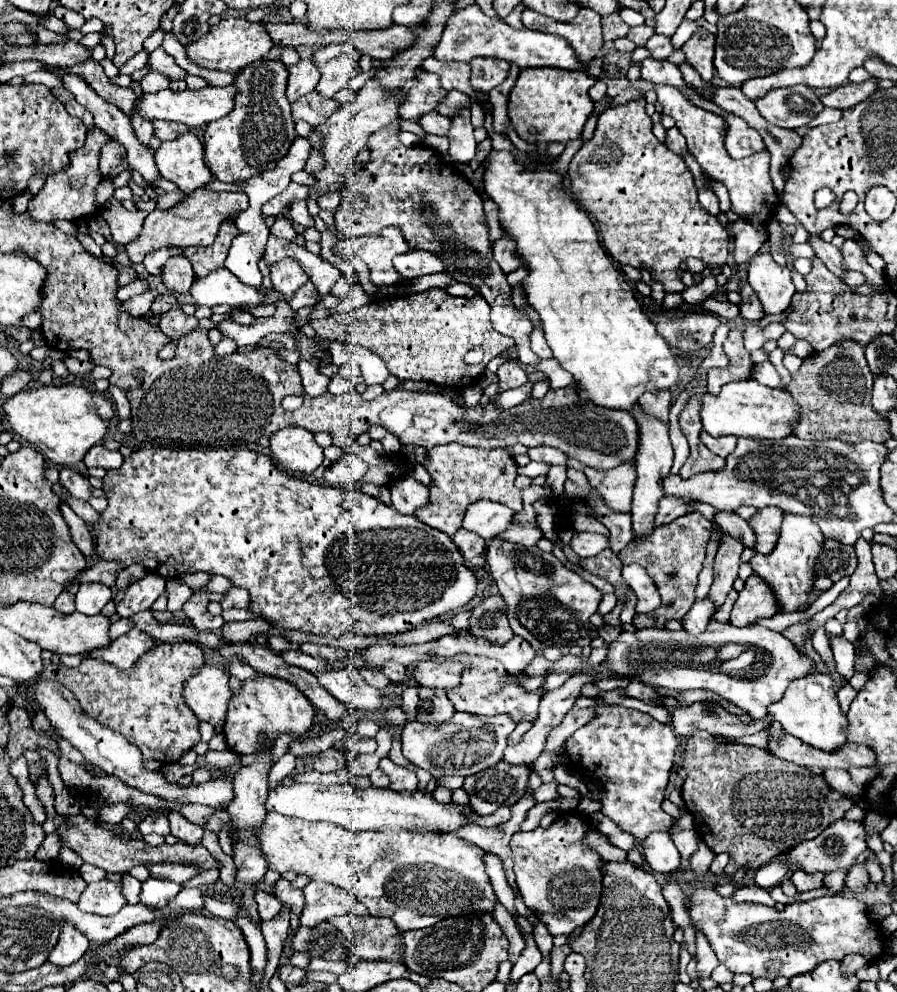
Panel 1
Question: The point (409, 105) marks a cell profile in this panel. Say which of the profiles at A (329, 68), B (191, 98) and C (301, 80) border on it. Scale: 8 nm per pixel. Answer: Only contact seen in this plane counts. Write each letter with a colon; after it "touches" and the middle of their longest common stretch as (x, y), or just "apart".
A: apart
B: apart
C: apart

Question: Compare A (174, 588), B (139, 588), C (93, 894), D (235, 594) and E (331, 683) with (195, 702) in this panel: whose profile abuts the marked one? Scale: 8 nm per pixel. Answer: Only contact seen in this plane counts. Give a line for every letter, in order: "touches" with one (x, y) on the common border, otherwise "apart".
A: apart
B: apart
C: apart
D: apart
E: apart

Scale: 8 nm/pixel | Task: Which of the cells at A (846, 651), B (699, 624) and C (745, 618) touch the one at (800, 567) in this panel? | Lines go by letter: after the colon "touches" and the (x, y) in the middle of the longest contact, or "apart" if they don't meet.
A: apart
B: apart
C: touches (771, 589)

